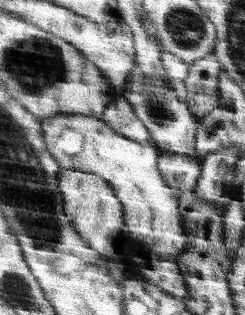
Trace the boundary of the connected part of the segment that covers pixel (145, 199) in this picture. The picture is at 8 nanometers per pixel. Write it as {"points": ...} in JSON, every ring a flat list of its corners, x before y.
{"points":[[60,114,42,121,50,150,64,169,99,174,113,184,127,211,128,228,134,241,174,260,191,247,187,220,180,210,184,192,172,188,159,169,162,150,158,145,136,142,104,119,86,114]]}

